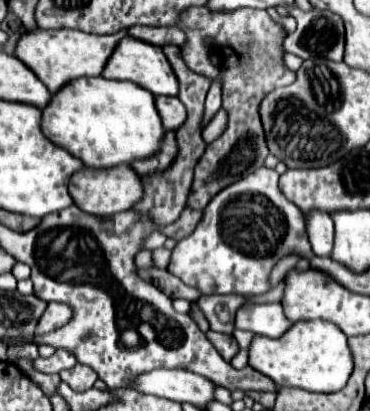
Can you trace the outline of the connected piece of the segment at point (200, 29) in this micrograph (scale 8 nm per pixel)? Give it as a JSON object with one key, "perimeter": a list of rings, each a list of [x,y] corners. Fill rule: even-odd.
{"perimeter":[[[188,8],[178,26],[188,36],[188,42],[182,46],[184,62],[190,70],[210,80],[222,78],[222,108],[228,112],[228,128],[220,138],[208,144],[204,156],[198,160],[186,200],[186,208],[204,210],[212,196],[264,164],[268,148],[258,106],[268,92],[294,82],[294,72],[282,62],[282,40],[286,34],[266,10],[230,10],[230,14],[214,14],[214,10],[206,8]],[[206,36],[214,38],[214,52],[222,58],[218,66],[212,66],[208,60],[210,48],[204,46]]]}

